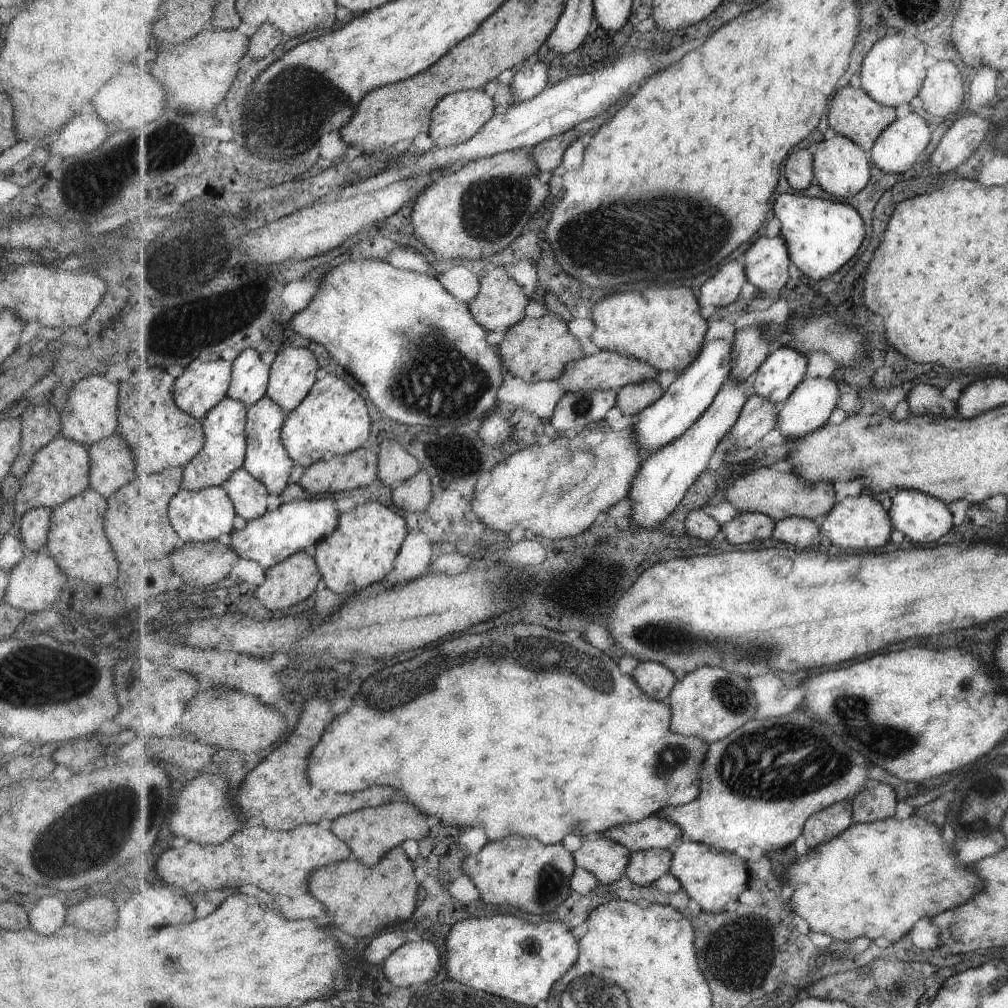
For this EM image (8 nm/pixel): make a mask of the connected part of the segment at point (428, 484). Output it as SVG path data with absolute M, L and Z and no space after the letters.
M423 470L392 491L394 504L410 513L426 513L433 500L431 476Z

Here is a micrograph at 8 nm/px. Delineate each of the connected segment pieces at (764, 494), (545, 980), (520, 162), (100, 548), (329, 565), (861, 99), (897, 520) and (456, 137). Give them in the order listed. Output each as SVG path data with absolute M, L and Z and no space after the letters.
M759 467L736 480L727 488L726 500L743 513L763 513L780 521L789 517L801 517L821 521L838 505L834 483L821 481L808 483L793 471L777 472L766 467Z
M515 913L459 921L446 940L448 976L473 989L535 1006L550 997L554 984L578 962L580 944L570 930L561 921L533 924L515 918Z
M570 130L528 149L528 152L522 149L507 151L491 158L477 159L453 173L441 175L413 200L412 224L415 225L417 240L423 242L437 260L477 260L505 250L523 234L529 220L541 208L549 194L546 177L561 166L567 149L576 140L577 132Z
M305 347L277 348L276 359L271 368L261 360L255 349L244 350L233 362L194 360L184 371L175 377L160 368L133 369L123 382L117 384L107 380L103 375L89 375L78 380L67 392L65 404L58 414L60 429L53 440L42 446L34 455L27 472L19 478L19 490L14 496L14 518L8 530L20 539L25 550L47 552L66 577L73 577L86 583L99 586L113 584L118 575L120 563L132 565L158 561L180 549L186 542L206 543L214 541L225 534L231 536L235 529L237 515L245 521L257 520L269 508L267 501L271 494L280 496L290 486L291 470L295 464L309 468L312 464L325 461L334 456L344 455L367 444L371 436L371 418L365 398L353 390L345 380L329 374L318 378L319 361Z
M369 501L358 506L354 511L343 513L338 530L326 539L319 541L315 546L314 559L322 572L323 582L335 592L357 592L357 590L363 590L363 588L379 582L393 570L407 535L405 519L397 512L393 512L391 508L384 506L383 503Z
M849 84L841 87L835 93L835 98L831 100L831 110L828 112L831 134L846 136L869 151L878 142L882 132L897 119L895 107L882 105L879 101L873 100L873 97L869 96L862 86L853 88Z
M901 489L891 499L892 504L888 510L894 529L917 544L933 544L941 536L949 534L954 524L954 514L950 506L941 499L932 497L921 491Z
M481 89L457 91L445 96L440 102L441 104L434 108L429 132L439 147L450 147L470 141L496 114L492 96Z

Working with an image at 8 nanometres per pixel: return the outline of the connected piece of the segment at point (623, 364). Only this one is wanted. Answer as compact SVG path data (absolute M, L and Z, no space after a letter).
M601 349L597 354L585 355L582 359L577 359L566 366L566 371L555 380L564 386L567 393L577 391L610 391L619 390L621 387L640 383L644 380L654 379L660 373L654 366L640 361L633 357L623 355L618 352Z

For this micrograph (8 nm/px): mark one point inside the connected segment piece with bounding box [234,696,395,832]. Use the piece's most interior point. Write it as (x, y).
(277, 790)

